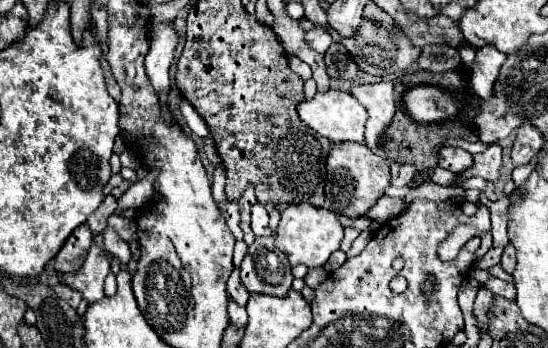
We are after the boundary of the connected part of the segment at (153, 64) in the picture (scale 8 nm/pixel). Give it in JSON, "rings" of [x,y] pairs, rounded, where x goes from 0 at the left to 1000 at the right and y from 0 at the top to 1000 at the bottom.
{"rings":[[[283,69],[276,144],[265,167],[265,195],[268,195],[272,236],[286,270],[294,270],[294,253],[301,270],[312,264],[308,195],[319,161],[319,132],[323,132],[319,75],[316,69]]]}

